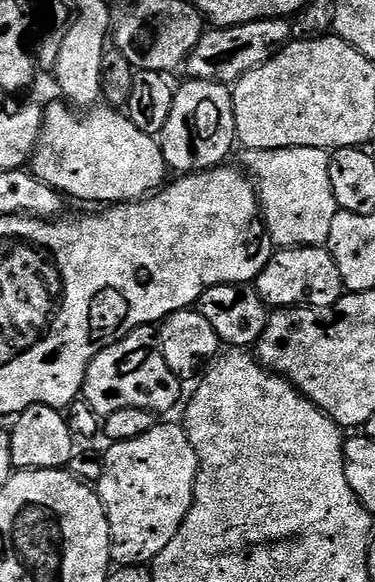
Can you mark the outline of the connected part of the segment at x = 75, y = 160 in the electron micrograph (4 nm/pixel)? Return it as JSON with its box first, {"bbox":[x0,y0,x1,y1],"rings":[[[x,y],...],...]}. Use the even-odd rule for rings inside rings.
{"bbox":[30,104,166,203],"rings":[[[59,104],[44,109],[44,128],[30,162],[32,176],[65,198],[104,201],[100,203],[139,201],[165,184],[166,166],[159,140],[138,131],[121,110],[92,107],[79,117],[67,104]]]}

